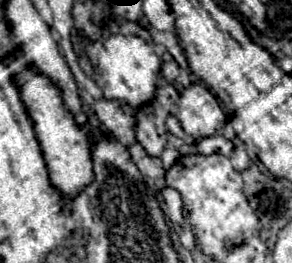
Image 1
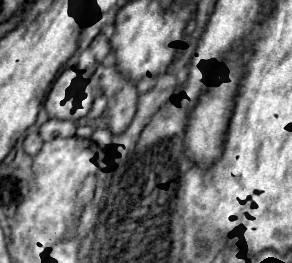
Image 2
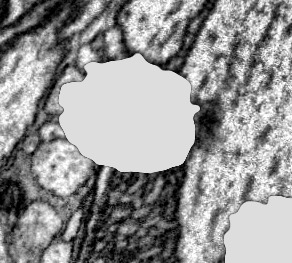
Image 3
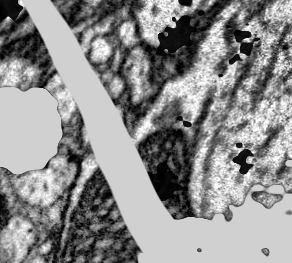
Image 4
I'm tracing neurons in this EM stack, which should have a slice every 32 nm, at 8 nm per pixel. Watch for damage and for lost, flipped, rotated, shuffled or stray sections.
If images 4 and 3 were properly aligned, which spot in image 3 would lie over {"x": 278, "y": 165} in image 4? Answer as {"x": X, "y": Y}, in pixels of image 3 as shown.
{"x": 266, "y": 172}

